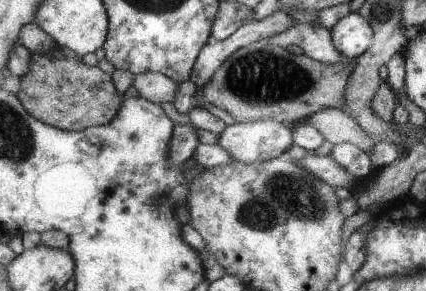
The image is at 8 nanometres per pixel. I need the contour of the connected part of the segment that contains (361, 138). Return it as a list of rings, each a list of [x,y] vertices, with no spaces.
[[[324,108],[320,112],[314,112],[307,121],[320,130],[332,145],[352,143],[369,154],[377,145],[375,138],[372,138],[348,112],[340,108]]]

